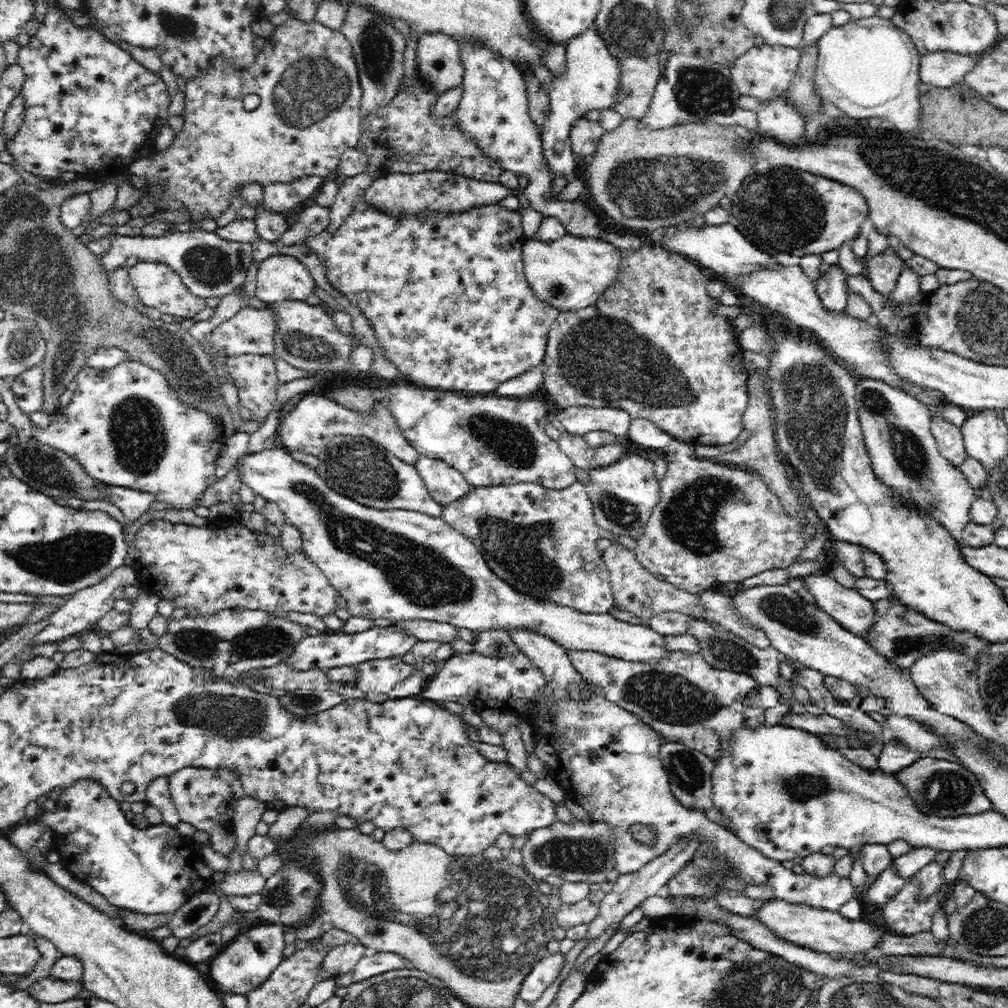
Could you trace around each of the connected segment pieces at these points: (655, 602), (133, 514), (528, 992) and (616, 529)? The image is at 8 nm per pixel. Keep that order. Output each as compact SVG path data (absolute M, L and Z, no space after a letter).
M612 542L612 546L604 550L603 559L609 570L613 597L626 611L633 612L640 618L643 618L645 624L652 614L662 612L662 610L676 610L689 617L705 618L707 610L701 599L701 593L694 594L680 590L674 585L669 586L659 579L656 579L656 575L652 574L638 560L636 552L628 550L628 548L620 545L620 542Z
M112 485L110 492L113 504L120 508L124 520L129 526L134 520L138 520L157 500L157 496L153 492L128 486Z
M562 952L547 954L526 977L521 988L522 1000L536 1002L562 974L566 966L566 955Z
M626 453L619 463L606 468L592 468L590 471L591 483L587 491L595 504L596 520L602 532L630 536L636 541L641 539L662 494L661 480L654 473L654 462Z

